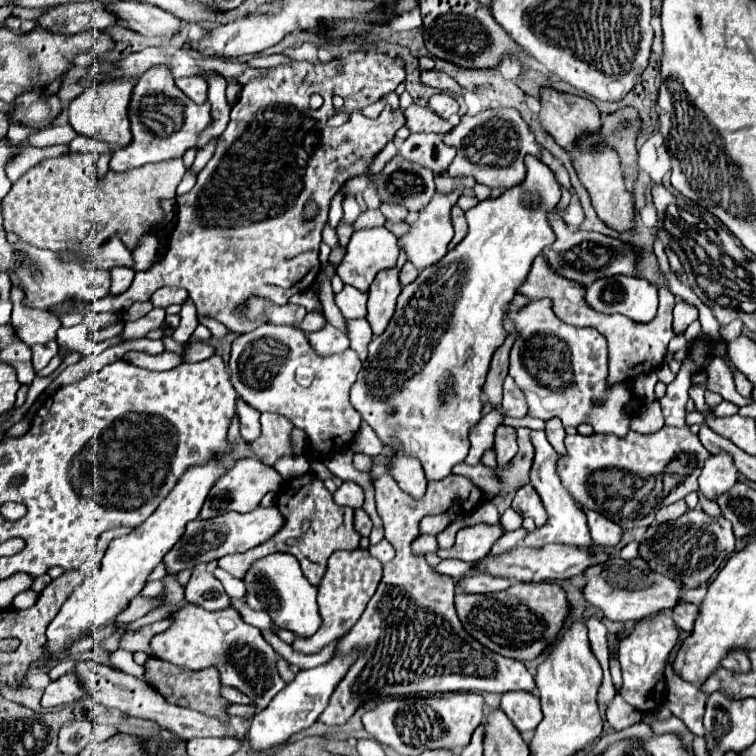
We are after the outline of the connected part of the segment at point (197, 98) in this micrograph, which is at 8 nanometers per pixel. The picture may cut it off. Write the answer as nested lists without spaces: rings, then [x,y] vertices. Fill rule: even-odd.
[[[190,76],[190,78],[176,78],[176,86],[196,104],[204,104],[208,98],[208,82],[202,76]]]

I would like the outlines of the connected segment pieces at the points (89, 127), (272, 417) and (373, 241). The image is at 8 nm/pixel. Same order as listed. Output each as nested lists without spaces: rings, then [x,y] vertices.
[[[118,78],[118,80],[104,80],[104,82],[96,82],[92,88],[84,90],[80,96],[76,96],[74,100],[68,102],[68,120],[72,124],[72,128],[78,134],[90,136],[94,140],[112,144],[112,146],[128,146],[128,142],[132,142],[132,134],[130,134],[130,122],[128,122],[128,104],[130,104],[130,96],[132,96],[132,88],[136,86],[136,78]]]
[[[262,414],[262,436],[252,442],[254,452],[258,458],[264,460],[264,464],[274,466],[274,462],[284,456],[286,452],[292,454],[292,444],[290,444],[290,432],[292,424],[286,418],[280,418],[278,414]]]
[[[384,226],[358,230],[350,238],[344,262],[338,266],[336,274],[344,284],[350,284],[360,292],[368,292],[380,270],[396,266],[398,252],[396,236]]]

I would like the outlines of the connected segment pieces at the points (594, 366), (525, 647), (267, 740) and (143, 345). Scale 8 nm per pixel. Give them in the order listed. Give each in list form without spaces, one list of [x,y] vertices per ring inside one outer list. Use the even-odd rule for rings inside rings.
[[[548,298],[532,300],[518,312],[510,312],[506,316],[512,332],[516,332],[516,340],[510,350],[510,368],[508,376],[514,378],[516,386],[524,392],[530,408],[530,416],[540,418],[548,422],[550,418],[560,418],[564,426],[578,426],[582,422],[590,422],[594,432],[610,432],[616,436],[628,434],[628,422],[630,422],[630,410],[638,408],[636,396],[630,392],[630,388],[620,382],[612,386],[612,390],[606,388],[606,376],[608,376],[608,354],[606,354],[606,342],[604,336],[594,328],[576,328],[560,322],[556,314],[552,314],[552,302]],[[592,398],[604,398],[606,402],[602,406],[594,406]]]
[[[542,582],[542,584],[514,584],[508,588],[508,592],[498,592],[498,594],[456,594],[456,610],[460,616],[462,626],[466,628],[466,632],[476,638],[478,642],[482,642],[486,648],[490,648],[492,652],[500,654],[500,656],[508,656],[520,662],[526,660],[534,660],[536,656],[540,656],[540,652],[556,640],[558,632],[562,630],[564,618],[570,612],[568,600],[566,600],[566,592],[558,586],[558,584],[550,584],[550,582]]]
[[[354,648],[352,652],[348,652],[344,656],[334,656],[330,662],[326,662],[322,666],[298,672],[296,678],[280,694],[276,694],[276,698],[268,704],[268,708],[264,708],[262,712],[258,712],[254,716],[250,734],[248,734],[250,748],[270,750],[270,748],[282,744],[284,740],[288,740],[292,734],[312,726],[318,720],[318,716],[326,710],[334,688],[346,676],[348,668],[352,666],[352,662],[356,662],[356,658],[358,658],[358,648]]]
[[[140,338],[140,340],[134,340],[132,346],[134,346],[134,350],[142,350],[142,352],[148,352],[148,354],[160,354],[160,352],[164,352],[162,340],[146,340],[146,338]]]

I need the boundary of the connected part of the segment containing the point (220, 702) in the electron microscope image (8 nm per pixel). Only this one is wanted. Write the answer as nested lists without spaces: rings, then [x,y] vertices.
[[[150,658],[146,662],[146,678],[152,682],[152,686],[172,704],[178,704],[178,706],[184,706],[184,708],[192,708],[192,710],[198,710],[202,714],[208,714],[208,716],[216,716],[216,718],[230,718],[226,714],[226,700],[220,696],[220,676],[216,674],[216,670],[208,668],[208,670],[198,670],[198,672],[192,672],[192,670],[186,670],[186,668],[180,668],[180,666],[174,666],[166,660],[160,660],[160,658]]]

